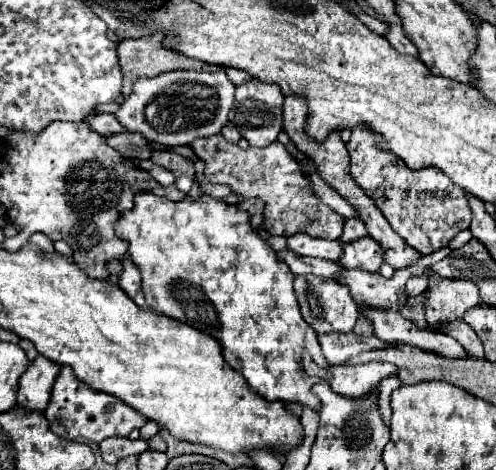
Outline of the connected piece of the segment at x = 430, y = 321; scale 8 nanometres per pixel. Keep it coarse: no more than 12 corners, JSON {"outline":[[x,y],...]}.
{"outline":[[428,272],[426,328],[438,332],[480,302],[470,280]]}

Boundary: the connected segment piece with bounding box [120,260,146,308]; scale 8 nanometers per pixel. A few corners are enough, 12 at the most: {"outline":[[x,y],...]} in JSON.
{"outline":[[124,260],[120,274],[120,288],[140,306],[146,308],[146,300],[140,288],[140,272]]}

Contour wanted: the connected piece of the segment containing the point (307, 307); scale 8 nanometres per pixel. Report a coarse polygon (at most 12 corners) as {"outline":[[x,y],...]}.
{"outline":[[296,276],[304,320],[316,334],[352,332],[360,312],[346,286]]}

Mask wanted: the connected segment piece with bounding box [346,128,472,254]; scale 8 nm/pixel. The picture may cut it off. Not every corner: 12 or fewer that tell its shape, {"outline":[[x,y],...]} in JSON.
{"outline":[[354,128],[350,176],[394,232],[432,254],[470,226],[468,194],[410,172]]}

